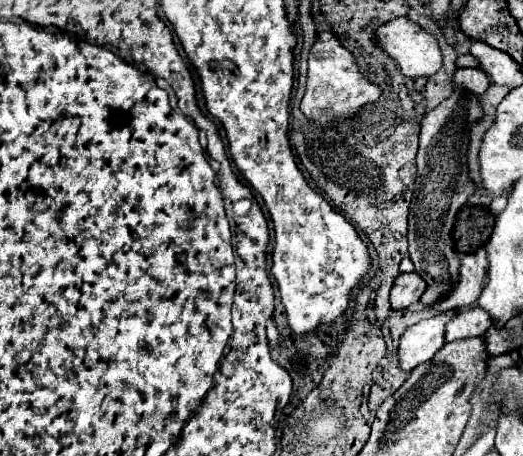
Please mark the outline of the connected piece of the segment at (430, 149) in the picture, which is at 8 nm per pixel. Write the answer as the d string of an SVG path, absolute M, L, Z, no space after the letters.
M455 89L449 99L445 99L441 105L437 105L433 111L429 111L421 121L421 141L419 141L419 153L417 153L417 181L415 191L411 199L411 211L409 211L409 257L415 265L415 273L419 273L427 289L421 295L421 307L431 307L435 301L441 301L441 297L447 297L451 289L455 289L459 281L459 257L455 251L455 239L453 239L453 227L455 217L461 211L461 207L467 203L467 199L477 191L477 185L469 177L469 165L467 165L467 151L469 151L469 129L483 117L481 103L475 93L467 93L467 89Z

